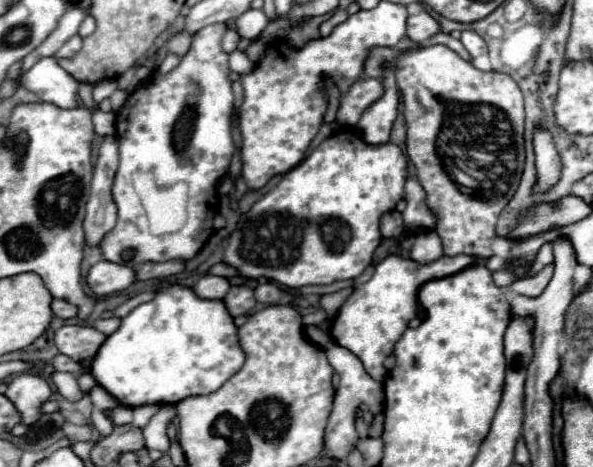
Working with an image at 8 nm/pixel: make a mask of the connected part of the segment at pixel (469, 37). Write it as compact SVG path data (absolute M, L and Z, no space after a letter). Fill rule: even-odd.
M462 31L460 41L462 41L462 45L468 49L468 53L470 53L472 57L486 53L486 43L484 43L482 37L476 35L474 31Z

